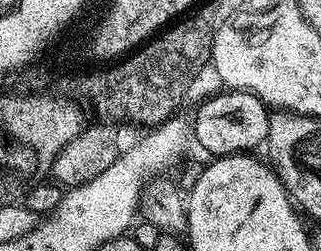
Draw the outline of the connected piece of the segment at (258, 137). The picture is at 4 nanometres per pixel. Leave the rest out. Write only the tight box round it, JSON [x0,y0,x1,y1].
[192,89,271,156]

